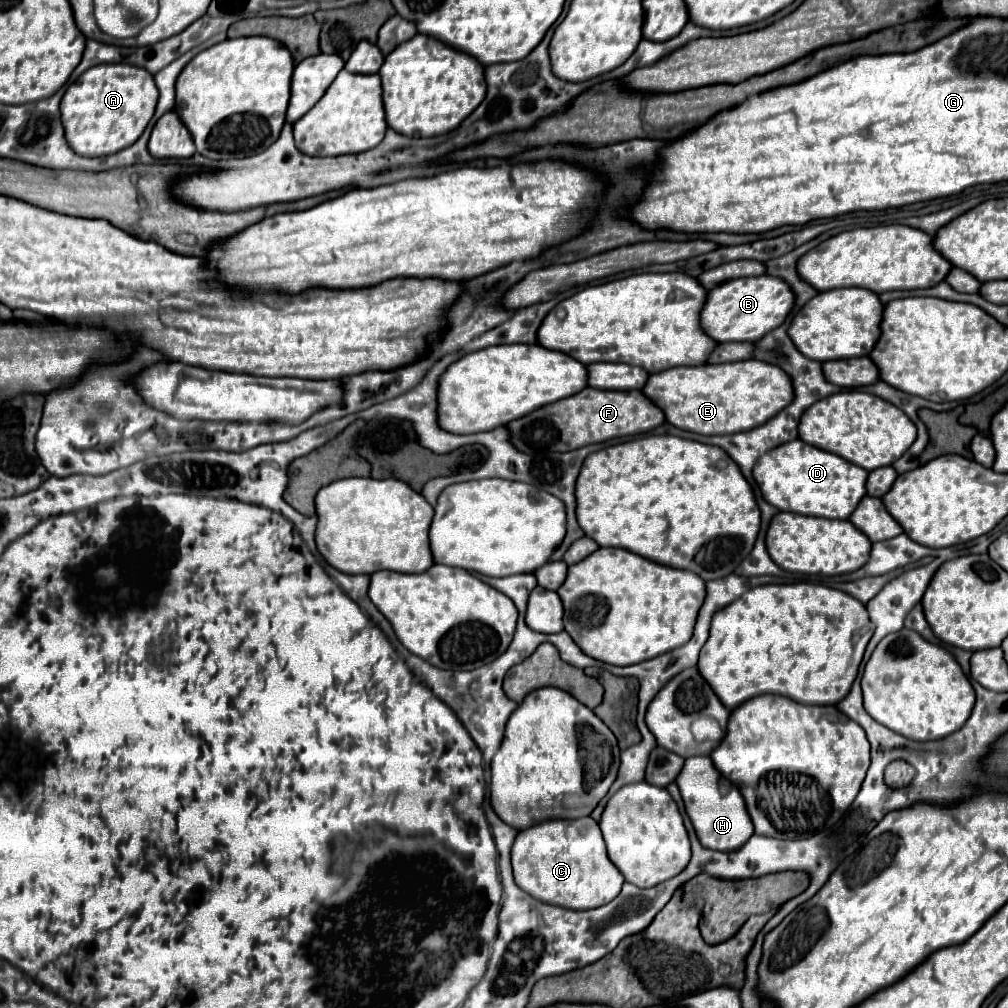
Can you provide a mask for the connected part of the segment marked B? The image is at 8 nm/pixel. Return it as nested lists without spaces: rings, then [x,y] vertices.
[[[771,275],[749,277],[749,279],[733,279],[715,287],[707,293],[705,305],[699,315],[701,329],[717,343],[729,341],[747,341],[755,343],[761,335],[777,329],[793,307],[793,291],[781,283],[781,279],[773,279]]]

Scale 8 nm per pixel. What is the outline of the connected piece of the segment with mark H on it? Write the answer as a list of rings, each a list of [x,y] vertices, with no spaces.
[[[711,757],[685,759],[685,767],[677,777],[677,785],[685,801],[685,811],[703,847],[715,851],[735,851],[743,847],[755,833],[749,813],[745,811],[745,801],[741,799],[741,793],[713,767]]]

